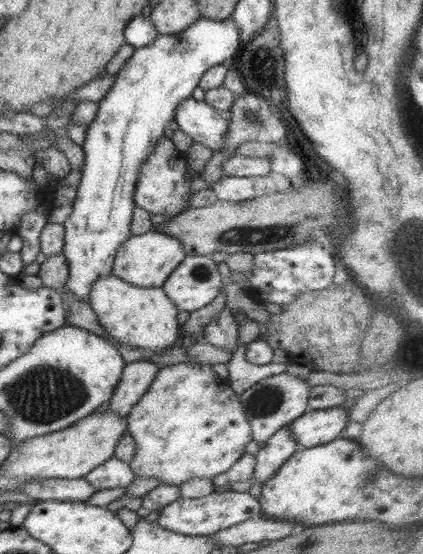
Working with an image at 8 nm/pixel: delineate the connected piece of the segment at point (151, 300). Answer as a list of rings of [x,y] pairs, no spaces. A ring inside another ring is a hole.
[[[109,275],[93,282],[90,292],[89,304],[98,317],[99,323],[105,327],[105,333],[109,333],[111,341],[121,341],[121,343],[127,343],[139,349],[163,349],[178,344],[182,340],[181,326],[176,318],[179,310],[162,288],[138,288],[115,275]]]

